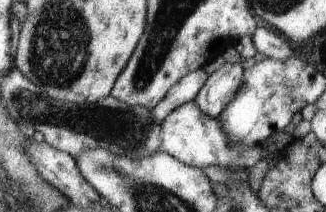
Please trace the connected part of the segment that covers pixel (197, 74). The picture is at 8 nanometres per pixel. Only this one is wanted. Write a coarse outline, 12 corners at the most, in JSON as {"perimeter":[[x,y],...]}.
{"perimeter":[[202,67],[180,79],[150,110],[155,122],[192,102],[207,79]]}

